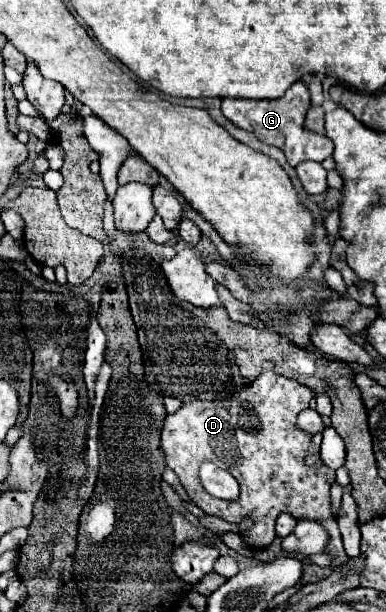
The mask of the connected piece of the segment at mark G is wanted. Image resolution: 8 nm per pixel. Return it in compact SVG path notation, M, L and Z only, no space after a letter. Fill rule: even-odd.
M301 80L295 82L285 92L285 96L281 96L277 100L225 98L221 104L221 112L227 120L231 120L235 126L239 126L243 130L251 130L261 142L279 146L285 152L287 162L291 166L297 166L305 160L323 162L327 156L333 154L333 142L327 136L319 136L319 134L313 134L303 128L303 120L305 120L307 110L309 110L309 90Z

